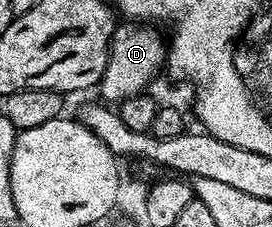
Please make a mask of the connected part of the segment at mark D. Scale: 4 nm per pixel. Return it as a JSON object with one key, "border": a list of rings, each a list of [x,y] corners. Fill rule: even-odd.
{"border":[[[121,21],[113,28],[113,40],[109,43],[109,60],[99,84],[100,98],[109,105],[119,105],[124,99],[142,94],[145,87],[167,63],[167,43],[153,25],[141,21]]]}

